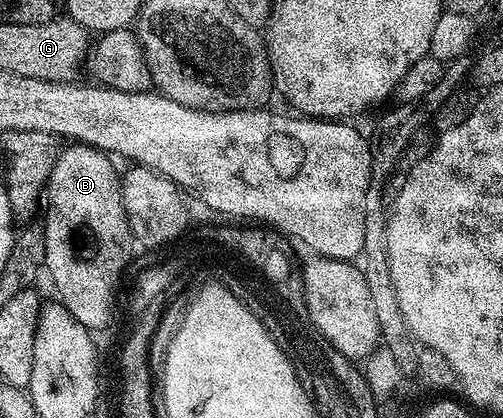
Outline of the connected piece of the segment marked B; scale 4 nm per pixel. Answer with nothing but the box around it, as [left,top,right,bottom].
[43,144,131,326]

